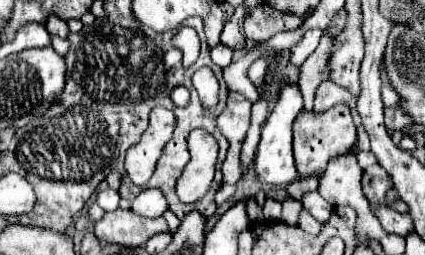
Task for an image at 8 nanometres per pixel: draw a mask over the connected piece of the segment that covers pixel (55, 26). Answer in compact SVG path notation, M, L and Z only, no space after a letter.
M52 18L52 20L48 20L46 28L50 30L50 34L54 34L54 36L60 36L60 38L66 38L66 36L70 34L70 30L68 30L68 24L66 24L64 20L60 20L60 18Z

